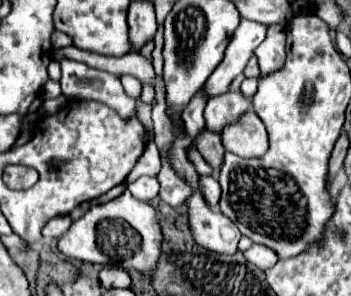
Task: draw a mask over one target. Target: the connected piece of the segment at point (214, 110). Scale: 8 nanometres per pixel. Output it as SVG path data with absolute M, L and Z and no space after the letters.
M225 92L215 96L205 106L205 128L221 134L225 126L235 124L247 110L251 110L251 100L241 92Z

